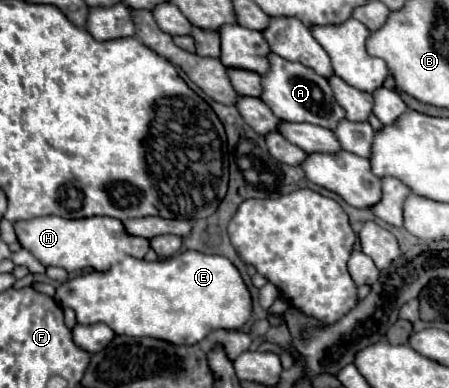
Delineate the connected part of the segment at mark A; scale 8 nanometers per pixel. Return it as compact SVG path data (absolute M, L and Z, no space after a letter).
M271 54L269 60L271 60L271 70L269 74L261 76L263 80L261 100L271 108L271 112L285 122L315 124L335 130L337 124L345 118L345 110L335 100L329 82L299 62L289 62L277 54Z

